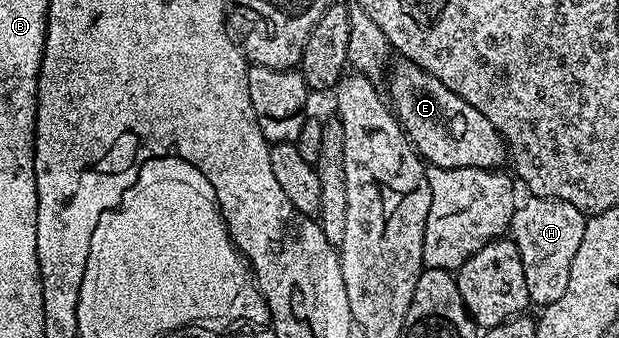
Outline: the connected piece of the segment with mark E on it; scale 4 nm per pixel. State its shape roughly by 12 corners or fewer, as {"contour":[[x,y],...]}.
{"contour":[[407,60],[387,94],[428,166],[495,170],[508,147],[478,108]]}

